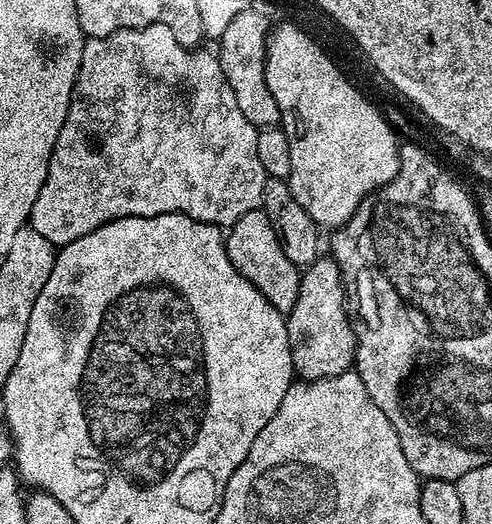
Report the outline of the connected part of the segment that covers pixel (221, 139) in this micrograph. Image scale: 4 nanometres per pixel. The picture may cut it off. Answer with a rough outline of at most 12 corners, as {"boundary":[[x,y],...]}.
{"boundary":[[167,24],[90,38],[28,225],[234,226],[258,127]]}

